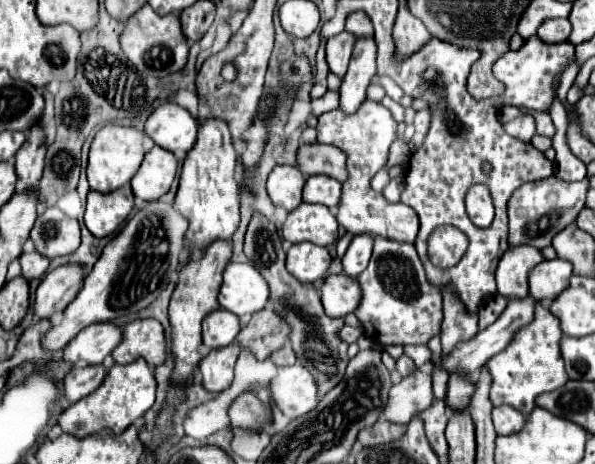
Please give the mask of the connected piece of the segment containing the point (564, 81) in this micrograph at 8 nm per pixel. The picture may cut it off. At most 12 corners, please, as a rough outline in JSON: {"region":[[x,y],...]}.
{"region":[[574,61],[562,74],[557,96],[569,105],[567,92],[579,72]]}

